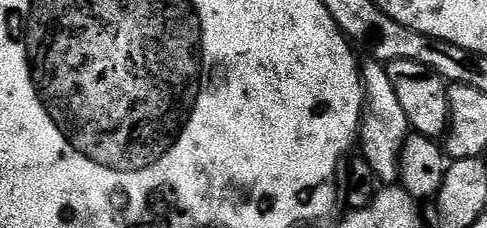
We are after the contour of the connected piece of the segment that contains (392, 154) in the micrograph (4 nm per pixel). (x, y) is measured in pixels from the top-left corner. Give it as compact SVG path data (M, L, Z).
M368 61L368 64L365 62L362 67L362 78L364 80L364 118L360 120L358 151L370 165L373 176L377 180L380 178L381 184L392 185L400 178L400 154L410 134L407 113L402 109L401 102L398 101L398 95L388 76L388 68L383 62Z

